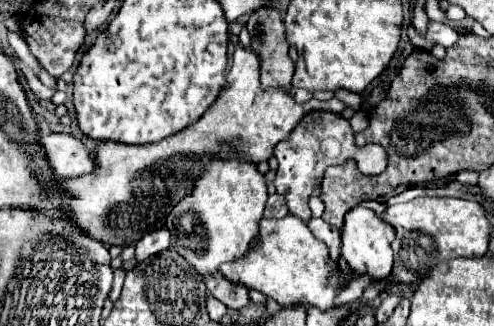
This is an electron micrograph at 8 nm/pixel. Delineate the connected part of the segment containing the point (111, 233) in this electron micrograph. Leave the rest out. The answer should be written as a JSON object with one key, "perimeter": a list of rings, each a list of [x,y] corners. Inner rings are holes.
{"perimeter":[[[236,48],[224,88],[198,122],[156,144],[126,146],[120,142],[100,142],[94,150],[96,170],[60,182],[68,196],[68,200],[60,204],[68,216],[68,222],[82,230],[82,234],[98,238],[106,246],[136,244],[144,234],[164,228],[170,210],[192,192],[192,180],[200,176],[208,162],[206,154],[222,154],[224,146],[234,146],[238,154],[244,154],[258,164],[262,160],[270,160],[274,146],[290,136],[306,112],[328,110],[340,114],[346,108],[346,104],[338,98],[296,104],[294,98],[280,88],[264,92],[260,88],[258,70],[258,56],[248,48]]]}

